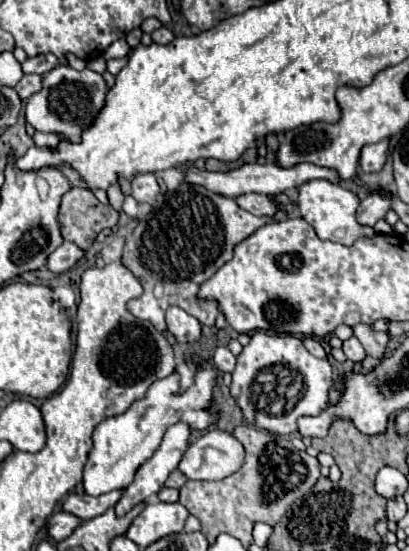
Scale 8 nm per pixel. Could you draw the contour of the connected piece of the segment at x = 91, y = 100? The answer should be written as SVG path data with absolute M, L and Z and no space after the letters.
M56 66L42 76L42 90L26 100L26 122L40 132L54 132L72 142L80 140L80 132L88 128L94 116L100 112L106 94L106 82L92 70L74 70L70 66Z

